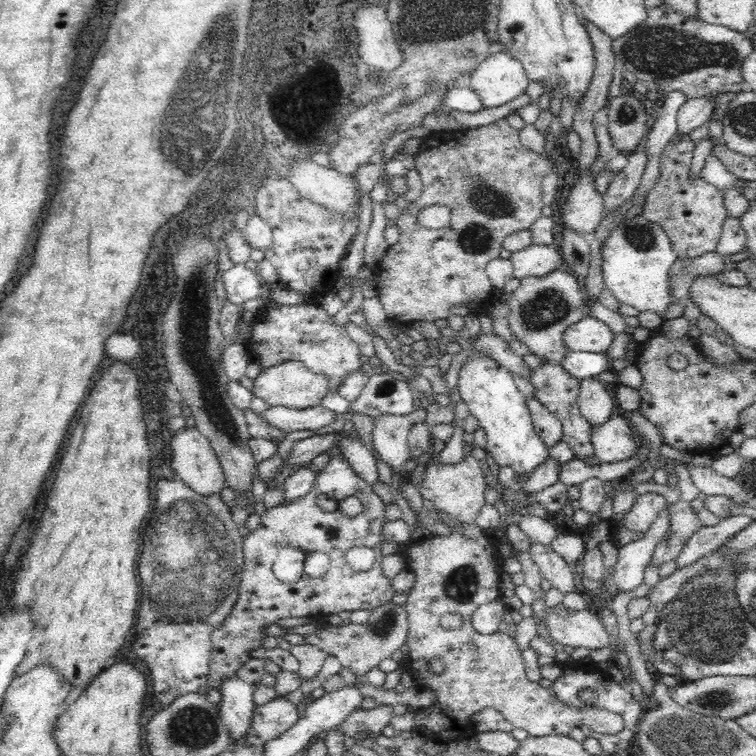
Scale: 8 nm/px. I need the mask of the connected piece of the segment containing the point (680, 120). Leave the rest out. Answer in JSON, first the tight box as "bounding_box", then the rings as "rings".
{"bounding_box":[677,95,714,136],"rings":[[[712,95],[686,100],[677,115],[677,134],[684,136],[692,130],[707,124],[714,112]]]}

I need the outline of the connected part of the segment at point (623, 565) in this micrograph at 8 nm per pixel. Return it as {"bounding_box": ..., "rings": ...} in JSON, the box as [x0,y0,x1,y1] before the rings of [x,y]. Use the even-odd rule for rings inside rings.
{"bounding_box":[612,506,670,593],"rings":[[[670,506],[653,522],[650,529],[619,548],[612,578],[614,593],[630,592],[643,584],[644,568],[653,556],[655,546],[668,534],[670,528]]]}

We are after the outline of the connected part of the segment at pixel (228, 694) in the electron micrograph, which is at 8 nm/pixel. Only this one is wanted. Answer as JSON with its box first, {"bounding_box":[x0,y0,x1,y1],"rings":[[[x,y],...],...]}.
{"bounding_box":[219,675,256,744],"rings":[[[232,675],[221,680],[221,708],[219,717],[233,744],[242,744],[245,734],[250,730],[255,703],[253,692],[256,686]]]}

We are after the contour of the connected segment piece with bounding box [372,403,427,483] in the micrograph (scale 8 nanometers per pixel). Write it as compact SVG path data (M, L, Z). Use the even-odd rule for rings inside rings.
M417 403L416 408L404 416L386 414L372 418L373 448L380 459L392 467L394 476L401 483L408 478L403 467L412 456L408 448L408 432L414 424L424 422L426 417L426 409Z

